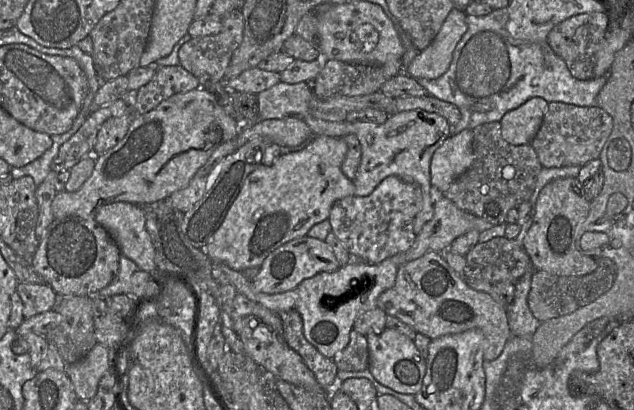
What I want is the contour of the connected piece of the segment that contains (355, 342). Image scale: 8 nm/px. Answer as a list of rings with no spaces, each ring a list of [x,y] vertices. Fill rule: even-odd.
[[[352,329],[348,345],[333,358],[338,370],[363,371],[369,367],[369,349],[366,336]]]

